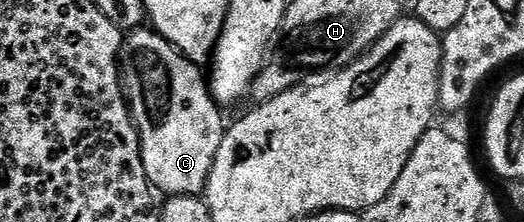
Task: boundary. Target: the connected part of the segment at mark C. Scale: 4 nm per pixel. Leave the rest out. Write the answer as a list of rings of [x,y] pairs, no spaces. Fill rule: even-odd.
[[[135,29],[122,40],[120,56],[120,74],[122,86],[126,92],[126,102],[130,104],[130,113],[142,142],[142,160],[151,188],[163,191],[163,196],[176,195],[201,196],[210,180],[210,170],[220,141],[224,134],[224,122],[219,104],[210,94],[204,71],[199,64],[188,61],[153,29]]]

